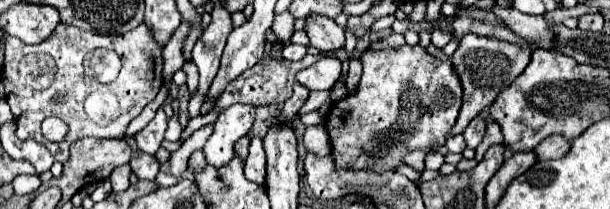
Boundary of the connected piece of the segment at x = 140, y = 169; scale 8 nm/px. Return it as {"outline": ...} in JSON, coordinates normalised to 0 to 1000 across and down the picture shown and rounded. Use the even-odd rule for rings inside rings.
{"outline":[[[228,718],[218,727],[215,766],[211,766],[215,804],[218,804],[218,833],[225,852],[234,852],[234,861],[254,861],[254,842],[261,833],[261,766],[254,746],[244,746],[244,737],[234,737]]]}

